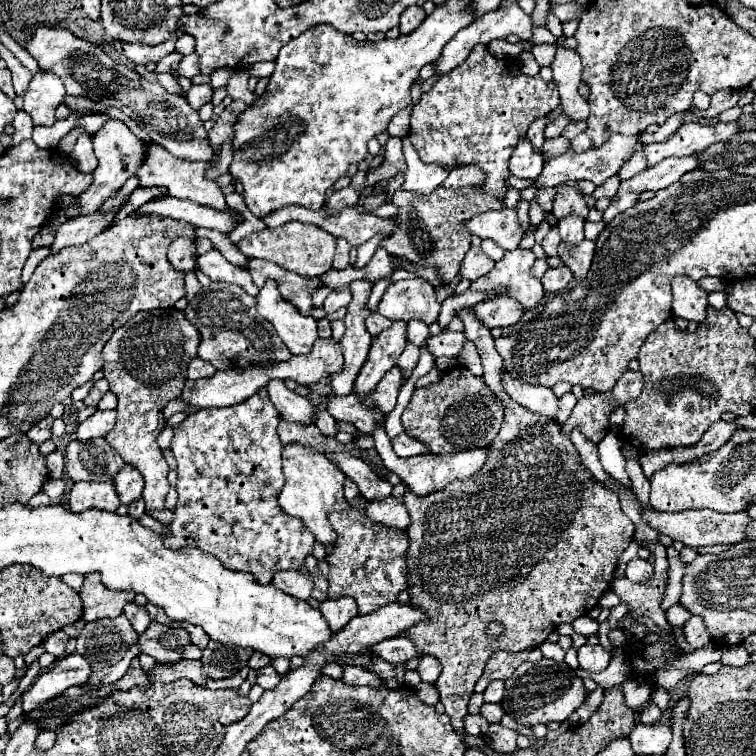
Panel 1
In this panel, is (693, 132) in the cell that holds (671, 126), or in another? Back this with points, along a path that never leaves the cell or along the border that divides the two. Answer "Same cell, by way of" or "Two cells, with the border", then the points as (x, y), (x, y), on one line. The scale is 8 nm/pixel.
Two cells, with the border (646, 144), (667, 141), (685, 123)

